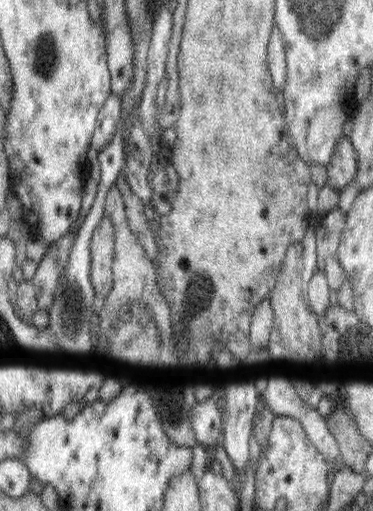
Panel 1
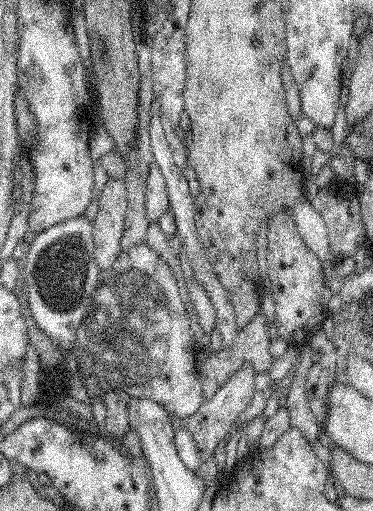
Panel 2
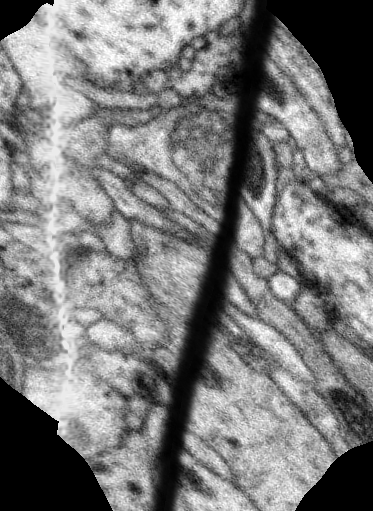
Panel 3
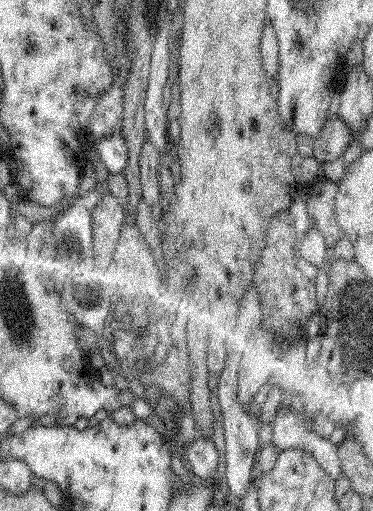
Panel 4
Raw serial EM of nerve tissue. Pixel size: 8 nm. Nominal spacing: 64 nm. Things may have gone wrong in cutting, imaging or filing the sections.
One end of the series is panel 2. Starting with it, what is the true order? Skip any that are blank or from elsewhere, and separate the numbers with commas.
2, 3, 4, 1

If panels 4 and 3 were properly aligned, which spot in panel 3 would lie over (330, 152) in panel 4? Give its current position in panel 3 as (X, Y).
(156, 418)

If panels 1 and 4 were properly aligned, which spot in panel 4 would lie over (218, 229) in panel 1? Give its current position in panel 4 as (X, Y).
(204, 212)

